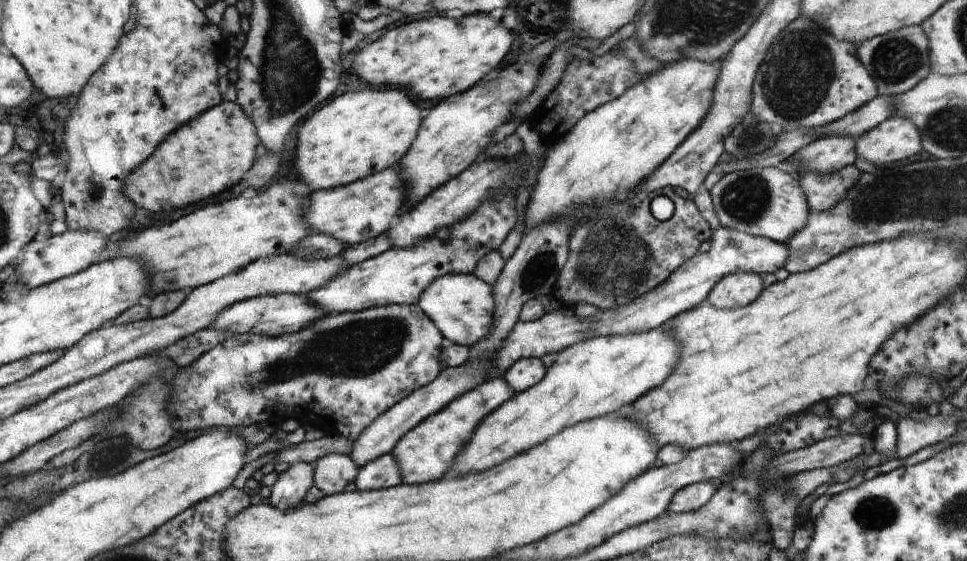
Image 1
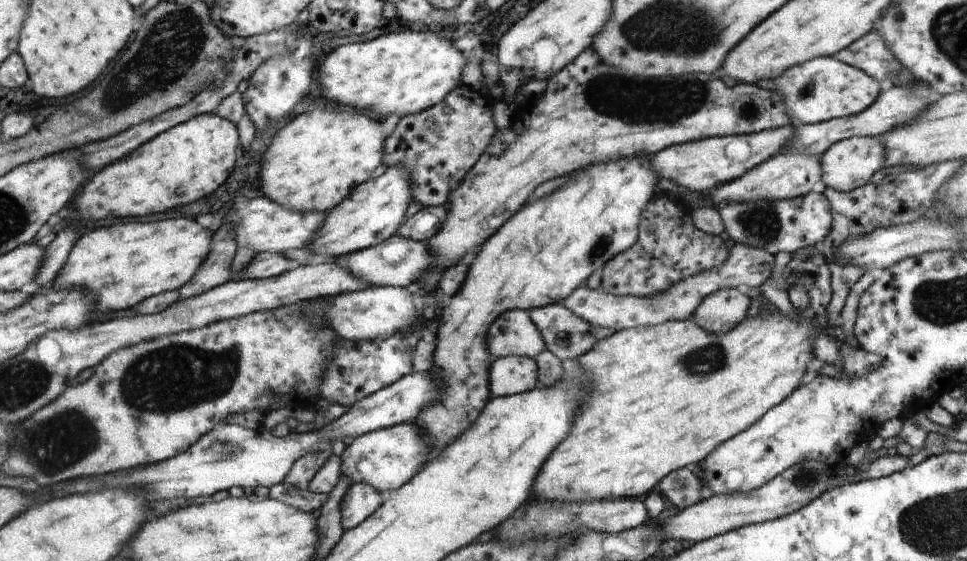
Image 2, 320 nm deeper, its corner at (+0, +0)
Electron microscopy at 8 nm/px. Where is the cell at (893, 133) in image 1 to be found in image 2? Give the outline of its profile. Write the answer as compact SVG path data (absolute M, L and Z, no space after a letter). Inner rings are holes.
M850 137L833 144L821 154L820 187L848 192L869 182L874 172L882 168L884 149L878 138Z

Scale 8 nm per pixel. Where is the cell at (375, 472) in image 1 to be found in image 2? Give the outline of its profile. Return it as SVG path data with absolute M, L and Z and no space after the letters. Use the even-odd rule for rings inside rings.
M356 483L347 488L340 501L341 525L344 531L353 529L372 515L382 504L380 493L366 483Z

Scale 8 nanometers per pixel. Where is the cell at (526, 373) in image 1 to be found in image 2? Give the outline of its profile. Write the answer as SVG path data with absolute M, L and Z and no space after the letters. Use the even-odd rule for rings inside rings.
M496 357L489 368L489 391L496 397L525 393L537 388L537 376L537 364L532 357Z

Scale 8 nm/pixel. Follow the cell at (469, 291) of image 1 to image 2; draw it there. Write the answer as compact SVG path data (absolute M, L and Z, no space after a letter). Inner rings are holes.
M506 311L498 320L494 320L489 331L491 356L520 355L535 359L548 348L529 311Z

